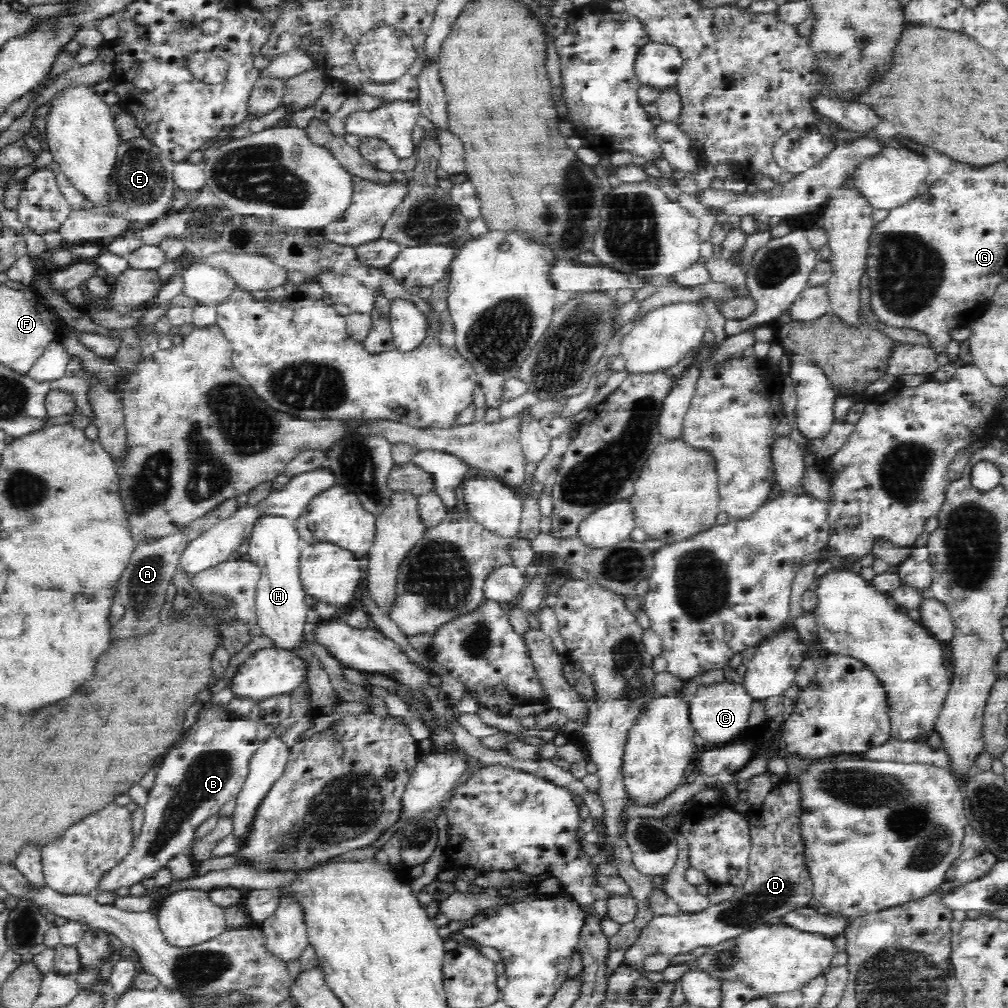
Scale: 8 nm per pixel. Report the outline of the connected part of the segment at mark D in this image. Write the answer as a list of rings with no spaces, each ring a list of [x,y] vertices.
[[[782,781],[774,786],[759,806],[745,812],[749,822],[751,851],[748,855],[748,874],[743,885],[723,903],[709,905],[694,914],[665,914],[653,916],[636,939],[625,950],[623,962],[634,969],[652,954],[665,954],[668,958],[692,953],[700,946],[713,947],[753,927],[773,924],[779,916],[790,910],[813,904],[811,880],[804,869],[802,843],[797,827],[798,787]]]

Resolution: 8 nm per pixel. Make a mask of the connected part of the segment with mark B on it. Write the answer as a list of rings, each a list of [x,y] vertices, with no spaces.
[[[222,706],[202,709],[198,721],[190,728],[178,747],[170,748],[155,771],[155,782],[150,788],[144,809],[144,821],[141,834],[134,839],[132,850],[127,858],[115,868],[105,872],[88,894],[112,892],[118,888],[128,888],[144,878],[152,878],[158,870],[167,866],[175,854],[188,852],[192,844],[196,826],[207,818],[215,816],[221,806],[234,800],[246,775],[252,753],[259,747],[260,741],[272,732],[272,726],[252,723],[245,719],[228,719]]]

